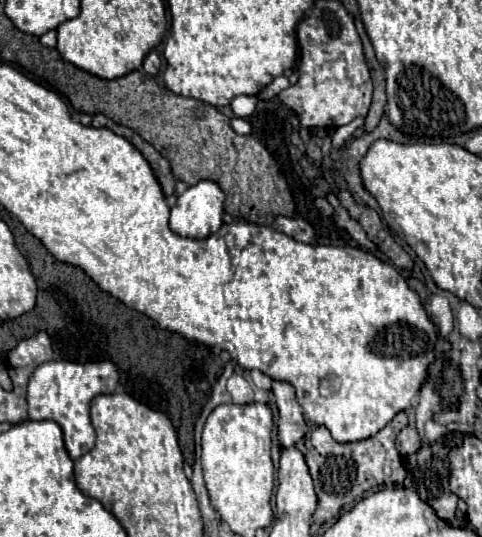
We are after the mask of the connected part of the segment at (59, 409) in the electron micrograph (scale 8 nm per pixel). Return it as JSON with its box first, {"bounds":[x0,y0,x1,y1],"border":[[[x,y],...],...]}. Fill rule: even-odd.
{"bounds":[28,360,118,460],"border":[[[110,360],[102,362],[44,362],[40,364],[34,374],[30,376],[28,384],[28,418],[30,420],[54,420],[60,424],[64,432],[66,450],[72,460],[80,458],[84,452],[90,452],[90,448],[96,442],[96,432],[90,424],[90,402],[94,396],[108,392],[114,394],[114,388],[118,384],[118,370]]]}

